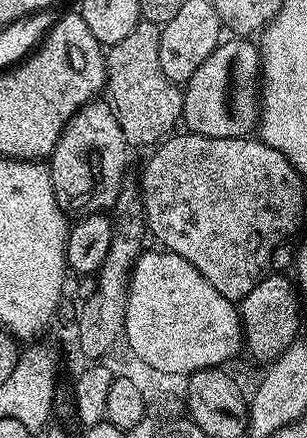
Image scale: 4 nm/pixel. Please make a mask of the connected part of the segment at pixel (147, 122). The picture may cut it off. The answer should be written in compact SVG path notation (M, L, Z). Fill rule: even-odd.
M140 21L122 41L106 48L106 94L115 108L115 116L125 133L128 148L154 148L180 126L183 117L183 93L178 83L171 83L161 69L159 56L160 28L154 23Z

